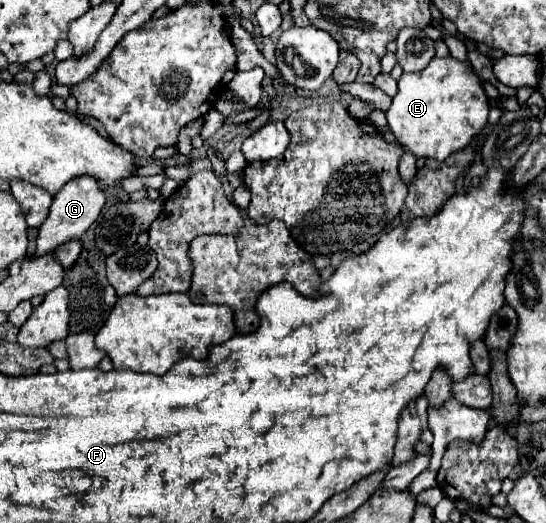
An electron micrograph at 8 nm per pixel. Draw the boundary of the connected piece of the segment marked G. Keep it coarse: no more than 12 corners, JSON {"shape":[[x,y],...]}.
{"shape":[[94,178],[52,200],[34,256],[80,238],[106,202]]}

